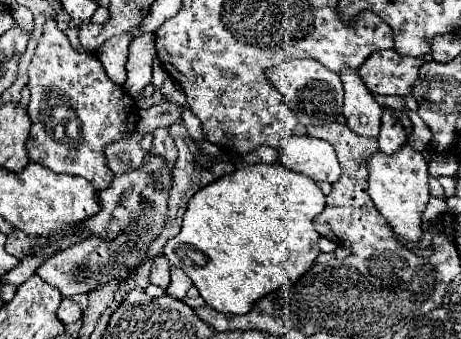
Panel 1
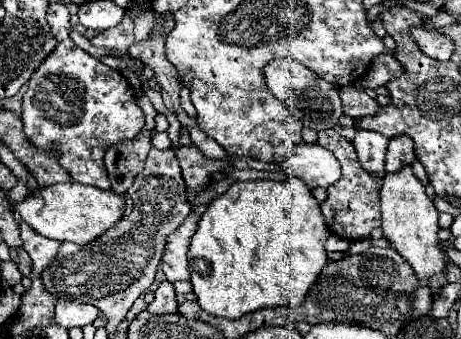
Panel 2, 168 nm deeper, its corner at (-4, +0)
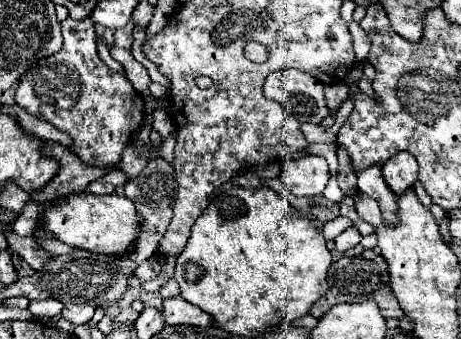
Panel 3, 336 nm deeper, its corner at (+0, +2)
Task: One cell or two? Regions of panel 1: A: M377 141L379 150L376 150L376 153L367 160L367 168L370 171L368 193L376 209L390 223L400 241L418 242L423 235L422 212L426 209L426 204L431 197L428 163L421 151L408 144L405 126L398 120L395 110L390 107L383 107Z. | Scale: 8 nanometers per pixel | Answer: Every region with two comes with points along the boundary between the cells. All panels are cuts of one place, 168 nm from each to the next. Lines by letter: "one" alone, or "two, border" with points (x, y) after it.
A: two, border (407, 143), (402, 144), (392, 153), (378, 150)

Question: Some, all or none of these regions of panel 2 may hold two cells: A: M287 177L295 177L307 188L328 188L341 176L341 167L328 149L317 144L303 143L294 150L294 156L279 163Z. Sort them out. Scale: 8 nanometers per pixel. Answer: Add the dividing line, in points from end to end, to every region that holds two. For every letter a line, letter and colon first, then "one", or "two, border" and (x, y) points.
A: one

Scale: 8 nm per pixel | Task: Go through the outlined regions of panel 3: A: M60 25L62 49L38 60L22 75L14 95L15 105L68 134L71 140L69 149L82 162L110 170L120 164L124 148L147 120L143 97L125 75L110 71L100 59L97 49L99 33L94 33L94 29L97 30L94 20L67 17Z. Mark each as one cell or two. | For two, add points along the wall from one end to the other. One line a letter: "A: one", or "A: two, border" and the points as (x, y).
A: one

